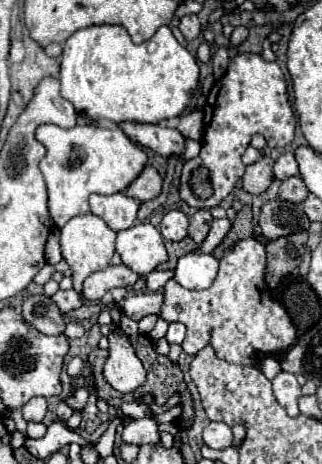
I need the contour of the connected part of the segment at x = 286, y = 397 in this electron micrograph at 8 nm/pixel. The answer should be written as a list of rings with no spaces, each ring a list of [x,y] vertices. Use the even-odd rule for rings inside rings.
[[[280,371],[274,381],[272,381],[272,389],[274,389],[274,395],[278,399],[278,403],[286,409],[288,415],[296,417],[300,411],[298,411],[298,397],[300,397],[300,385],[296,381],[296,375],[292,373],[286,373],[286,371]]]

